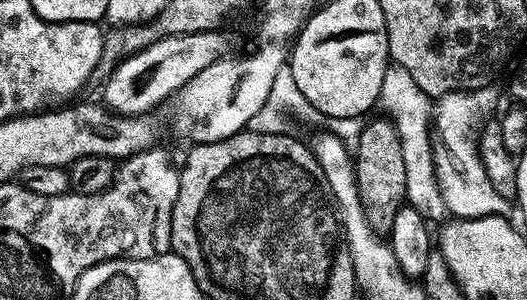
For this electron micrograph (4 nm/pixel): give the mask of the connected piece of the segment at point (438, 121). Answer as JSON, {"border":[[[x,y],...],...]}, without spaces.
{"border":[[[454,91],[443,96],[433,107],[433,146],[436,179],[440,185],[440,195],[444,198],[446,210],[452,216],[461,219],[484,219],[486,215],[508,214],[509,201],[493,189],[493,181],[485,173],[485,165],[479,156],[479,138],[481,128],[488,122],[487,110],[491,103],[485,97],[483,91]]]}

